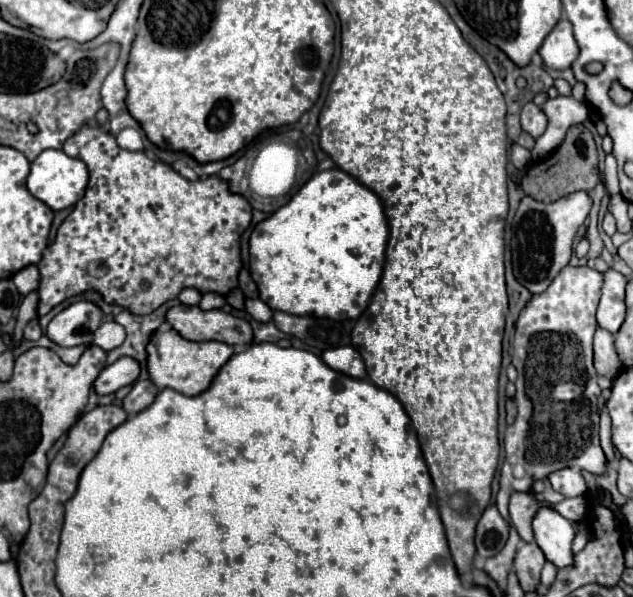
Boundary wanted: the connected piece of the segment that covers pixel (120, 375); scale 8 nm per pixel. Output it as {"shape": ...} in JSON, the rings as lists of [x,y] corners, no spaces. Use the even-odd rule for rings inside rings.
{"shape":[[[119,359],[119,363],[107,365],[93,383],[97,395],[109,395],[121,389],[123,385],[131,385],[139,375],[139,363],[135,359]]]}

